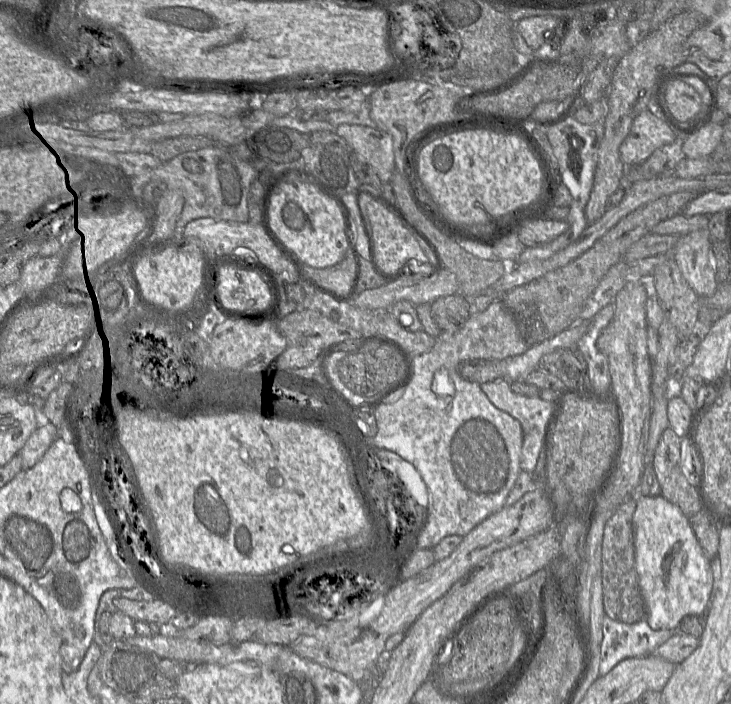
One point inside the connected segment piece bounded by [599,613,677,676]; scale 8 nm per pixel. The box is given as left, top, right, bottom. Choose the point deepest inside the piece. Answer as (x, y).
(621, 640)

